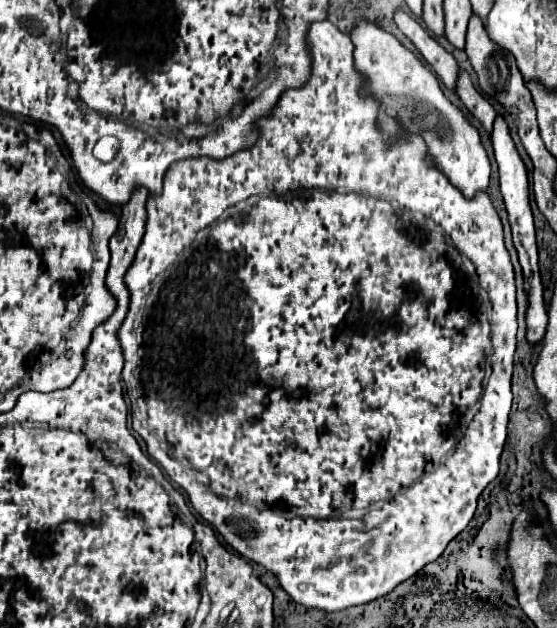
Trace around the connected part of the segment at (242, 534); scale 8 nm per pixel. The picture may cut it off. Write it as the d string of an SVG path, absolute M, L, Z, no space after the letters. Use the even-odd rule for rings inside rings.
M324 20L324 22L312 22L312 26L310 26L310 28L308 28L308 48L310 48L310 50L312 50L312 78L310 78L310 80L308 80L308 82L306 82L306 84L304 84L304 86L300 86L300 88L288 88L288 90L284 90L284 94L282 94L282 98L280 98L280 100L278 100L278 102L276 102L276 106L274 106L274 108L272 108L272 114L268 114L268 116L262 116L262 118L258 118L258 122L256 122L256 128L258 128L258 130L260 130L260 134L258 134L258 142L254 142L254 144L252 144L252 146L250 146L250 148L244 148L244 150L238 150L238 152L236 152L236 154L232 154L232 158L224 158L224 162L212 162L212 158L188 158L188 162L176 162L176 166L172 166L172 170L168 170L168 174L166 174L166 176L164 176L164 188L162 188L162 192L160 192L160 194L150 194L150 196L148 196L148 202L146 202L146 212L148 212L148 220L146 220L146 234L144 234L144 238L142 238L142 244L140 244L140 248L138 248L138 254L136 254L136 260L134 260L134 262L132 262L132 266L130 266L130 270L128 270L128 272L126 272L126 278L124 278L124 282L126 282L126 286L128 286L128 290L130 290L130 296L132 296L132 306L130 306L130 314L128 314L128 316L126 316L126 320L124 320L124 324L122 324L122 328L120 328L120 344L121 344L121 347L122 347L122 351L123 351L123 356L126 356L126 364L124 364L124 366L123 366L123 370L122 370L122 374L121 374L121 378L122 378L122 380L123 380L123 378L124 378L124 382L126 382L126 388L128 388L128 398L130 398L130 404L132 404L132 418L134 418L134 430L136 430L136 432L138 432L138 434L140 434L140 436L142 436L142 438L144 438L144 442L146 442L146 450L148 450L148 454L150 454L150 456L152 456L152 458L154 458L154 460L156 460L156 462L158 462L158 465L159 465L159 466L162 466L162 470L163 470L163 471L164 471L164 473L165 473L165 474L166 474L166 475L167 475L167 476L170 476L170 478L172 478L172 480L174 480L174 482L176 482L176 484L178 484L178 486L182 486L182 488L184 488L184 490L186 490L186 494L188 494L188 498L190 498L190 504L192 504L192 506L194 506L194 510L196 510L196 512L198 512L198 514L200 514L200 516L202 516L202 518L204 518L204 520L206 520L206 522L208 522L208 524L210 524L210 526L212 526L212 528L214 528L214 530L218 530L218 532L220 532L220 534L222 534L222 538L224 538L224 540L226 540L226 544L228 544L228 546L230 546L230 548L232 548L232 550L234 550L234 552L238 552L238 554L240 554L240 556L242 556L242 558L246 558L246 560L250 560L250 562L256 562L256 564L260 564L260 566L264 566L264 568L266 568L266 570L270 570L270 572L272 572L272 574L274 574L274 576L276 576L276 578L278 578L278 582L280 582L280 586L282 586L282 588L284 588L284 590L286 590L286 594L288 594L288 596L290 596L290 598L292 598L292 600L294 600L294 602L298 602L298 604L302 604L302 606L308 606L308 608L322 608L322 610L326 610L326 612L338 612L338 610L344 610L344 608L350 608L350 606L358 606L358 604L368 604L368 602L372 602L372 600L376 600L376 598L380 598L380 596L386 596L386 594L388 594L388 592L392 592L392 590L394 590L394 588L396 588L396 586L398 586L398 584L402 584L402 582L404 582L404 580L408 580L408 578L410 578L410 576L414 576L414 574L418 574L418 572L420 572L420 570L422 570L422 568L424 568L424 566L426 566L426 564L430 564L430 562L434 562L434 560L436 560L436 558L438 558L438 556L440 556L440 554L442 554L442 552L444 552L444 548L446 548L446 546L448 546L448 542L450 542L450 540L452 540L452 538L456 538L456 536L458 536L458 534L460 534L460 532L462 532L462 530L464 530L464 528L466 528L466 524L468 524L468 522L470 522L470 518L472 518L472 516L474 516L474 510L476 510L476 500L478 500L478 496L480 496L480 494L482 494L482 490L484 490L484 488L486 488L486 486L488 486L488 484L490 484L490 482L492 482L492 480L494 480L494 478L496 478L496 476L498 476L498 462L500 462L500 454L502 454L502 448L504 448L504 442L506 442L506 428L508 428L508 414L510 414L510 406L512 406L512 401L513 401L513 393L512 393L512 392L510 392L510 378L512 378L512 374L513 374L513 368L514 368L514 354L515 354L515 351L516 351L516 330L518 330L518 322L516 322L516 285L515 285L515 273L514 273L514 269L513 269L513 265L512 265L512 264L510 264L510 254L508 254L508 250L506 250L506 246L504 246L504 236L502 236L502 224L500 224L500 218L498 218L498 214L496 214L496 210L494 210L494 206L492 206L492 202L490 202L490 198L488 198L488 194L476 194L476 196L474 196L474 198L472 198L472 200L466 200L466 198L464 198L464 196L462 196L462 194L460 194L460 190L456 190L456 188L454 188L454 186L452 186L452 184L450 184L450 182L448 182L448 178L446 178L446 176L444 176L444 174L440 174L440 172L438 172L438 170L436 170L436 168L434 168L434 170L432 170L432 166L428 166L428 164L426 164L426 162L424 162L424 154L426 154L426 144L424 144L424 140L422 140L422 138L418 138L418 136L408 136L408 138L406 138L406 142L402 142L402 144L396 144L396 146L390 146L390 148L388 148L388 146L386 146L386 142L384 142L384 140L386 140L386 138L384 138L384 134L382 134L382 132L378 132L378 130L376 130L376 114L378 114L378 104L376 104L376 102L374 102L374 100L372 100L372 98L362 98L362 96L360 96L360 86L362 86L362 76L360 76L360 74L358 74L358 72L356 72L356 70L352 70L352 68L354 68L354 60L352 60L352 50L354 50L354 46L352 46L352 40L350 40L350 36L348 36L348 34L344 34L344 32L340 32L340 30L338 30L338 28L336 28L336 26L334 26L334 24L332 24L332 22L330 22L330 20ZM436 224L438 224L438 226L440 226L440 228L442 228L442 230L444 230L444 232L446 232L446 234L448 234L448 236L450 236L450 238L452 238L452 242L454 242L454 246L456 246L456 248L458 248L458 250L460 250L460 252L464 252L464 254L466 254L466 256L468 256L468 258L470 258L470 260L472 260L472 262L474 262L474 260L478 260L478 262L474 262L474 266L476 266L476 272L474 272L474 266L472 266L472 262L470 262L470 260L468 260L468 258L466 258L466 256L460 256L460 254L458 254L458 250L456 250L456 248L454 248L454 246L452 246L452 242L448 242L448 238L446 238L446 234L444 234L444 232L440 232L440 230L436 230ZM141 323L142 323L142 326L140 326L140 334L138 334L138 336L140 336L140 338L138 338L138 340L136 340L136 335L135 335L135 330L136 330L136 328L137 328L137 327L138 327L138 326L139 326L139 325L140 325L140 324L141 324ZM178 366L180 366L180 370L184 370L184 374L176 374L176 370L178 370ZM477 402L479 402L479 409L478 409L478 412L476 412L476 414L474 414L474 418L472 418L472 420L471 420L471 421L470 421L470 422L469 422L469 423L468 423L468 424L467 424L467 425L466 425L466 426L465 426L465 425L464 425L464 424L463 424L463 422L464 422L464 419L463 419L463 416L464 416L464 412L466 412L466 410L468 410L468 408L470 408L470 406L472 406L472 404L476 404L476 403L477 403Z

